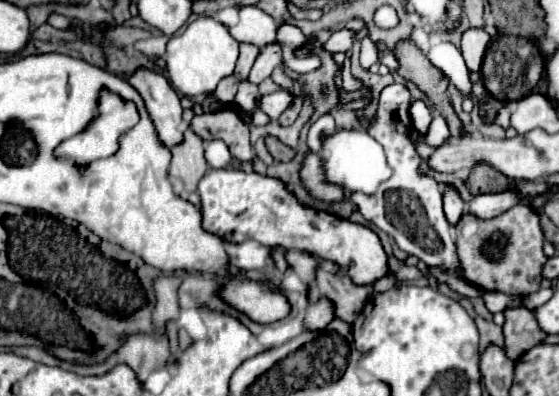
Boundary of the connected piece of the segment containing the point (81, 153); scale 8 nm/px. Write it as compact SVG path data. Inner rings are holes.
M102 91L100 95L100 105L98 105L98 117L90 123L90 127L66 141L62 141L58 147L56 147L56 157L66 157L66 159L72 159L74 163L78 165L88 165L92 163L94 159L100 159L100 157L108 157L116 151L118 147L118 137L120 133L124 133L126 129L130 129L132 125L136 125L140 119L138 115L138 109L134 103L128 103L128 101L122 101L118 95L110 93L110 91Z

